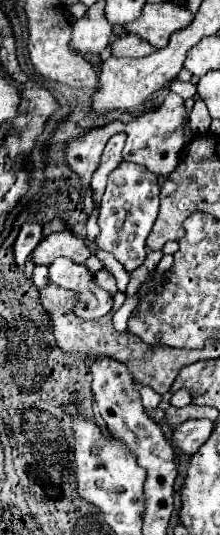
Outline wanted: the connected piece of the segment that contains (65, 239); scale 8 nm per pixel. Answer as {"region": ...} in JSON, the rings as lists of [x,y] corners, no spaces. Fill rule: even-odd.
{"region":[[[69,230],[49,234],[33,250],[35,264],[43,264],[43,266],[49,266],[59,256],[65,256],[65,258],[77,262],[77,264],[83,264],[91,256],[91,250],[79,236],[71,234]]]}

